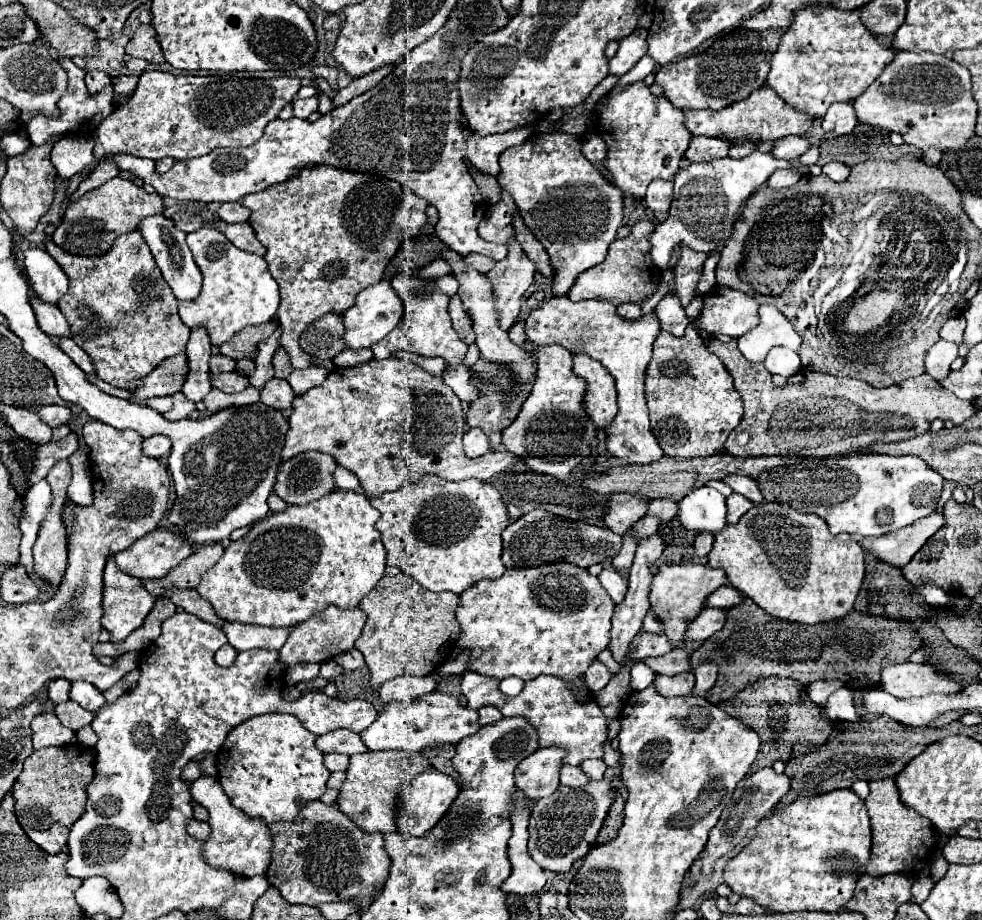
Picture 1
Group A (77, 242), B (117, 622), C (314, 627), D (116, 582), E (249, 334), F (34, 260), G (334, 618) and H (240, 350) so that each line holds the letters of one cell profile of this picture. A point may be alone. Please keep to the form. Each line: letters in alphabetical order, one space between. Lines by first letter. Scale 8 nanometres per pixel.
A
B D
C G
E H
F

